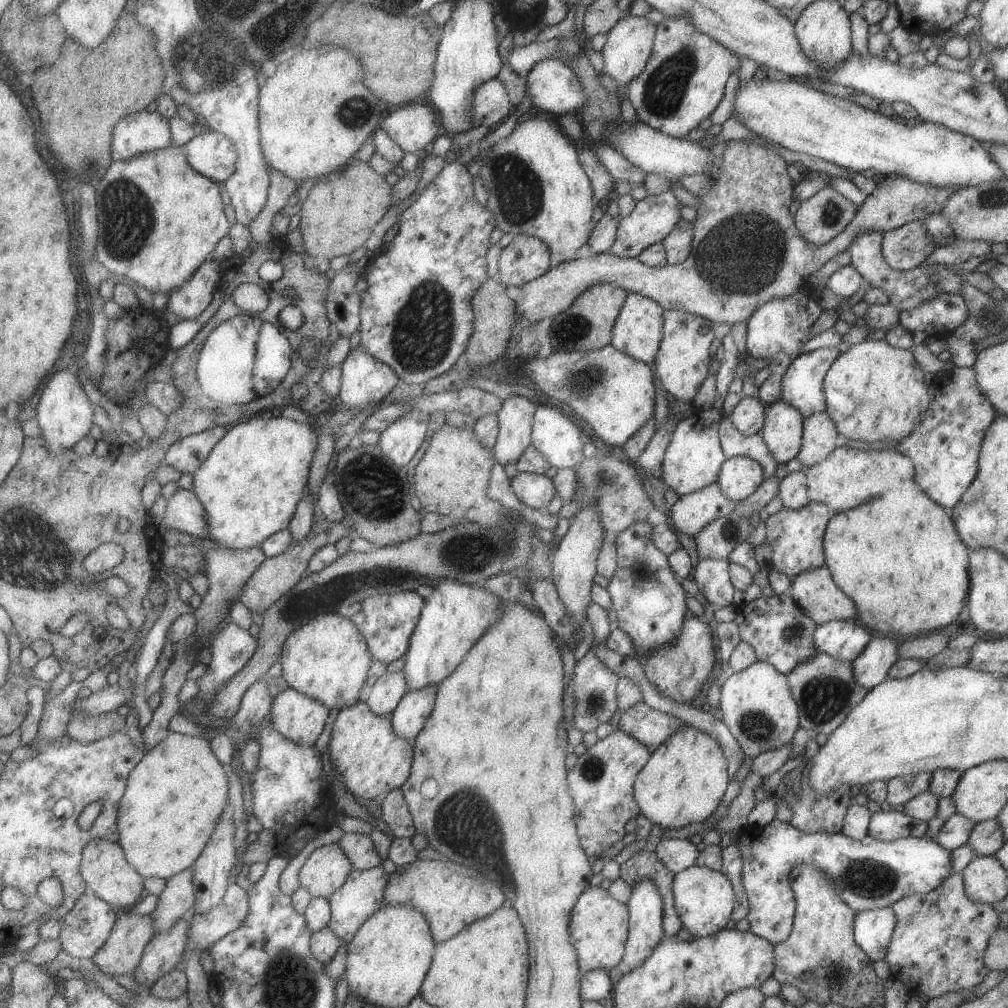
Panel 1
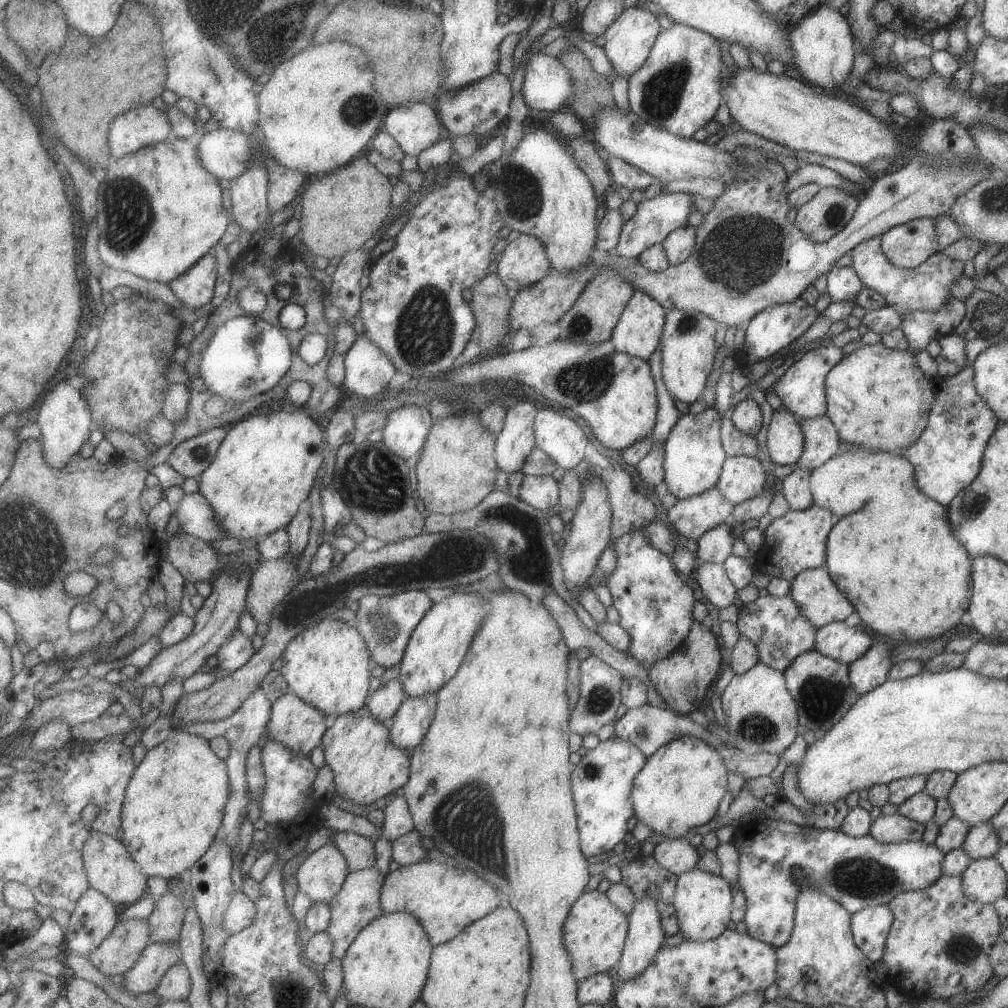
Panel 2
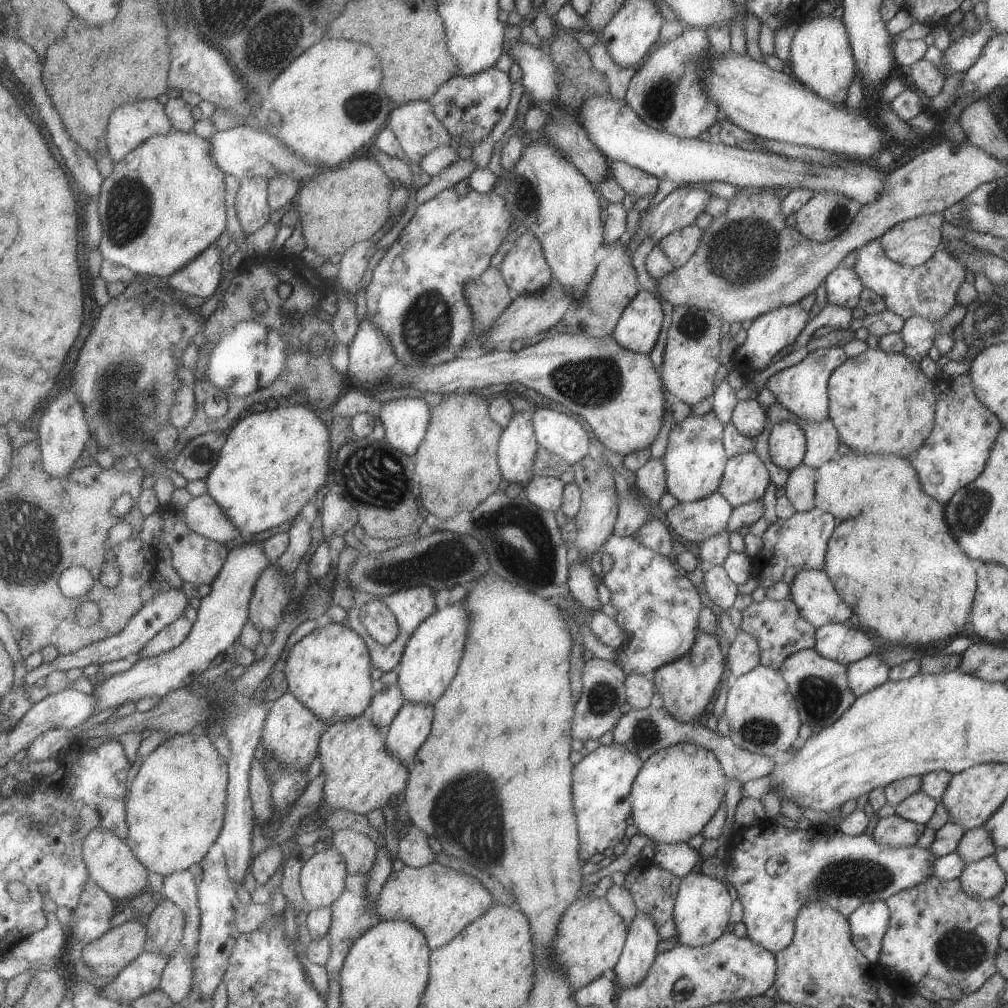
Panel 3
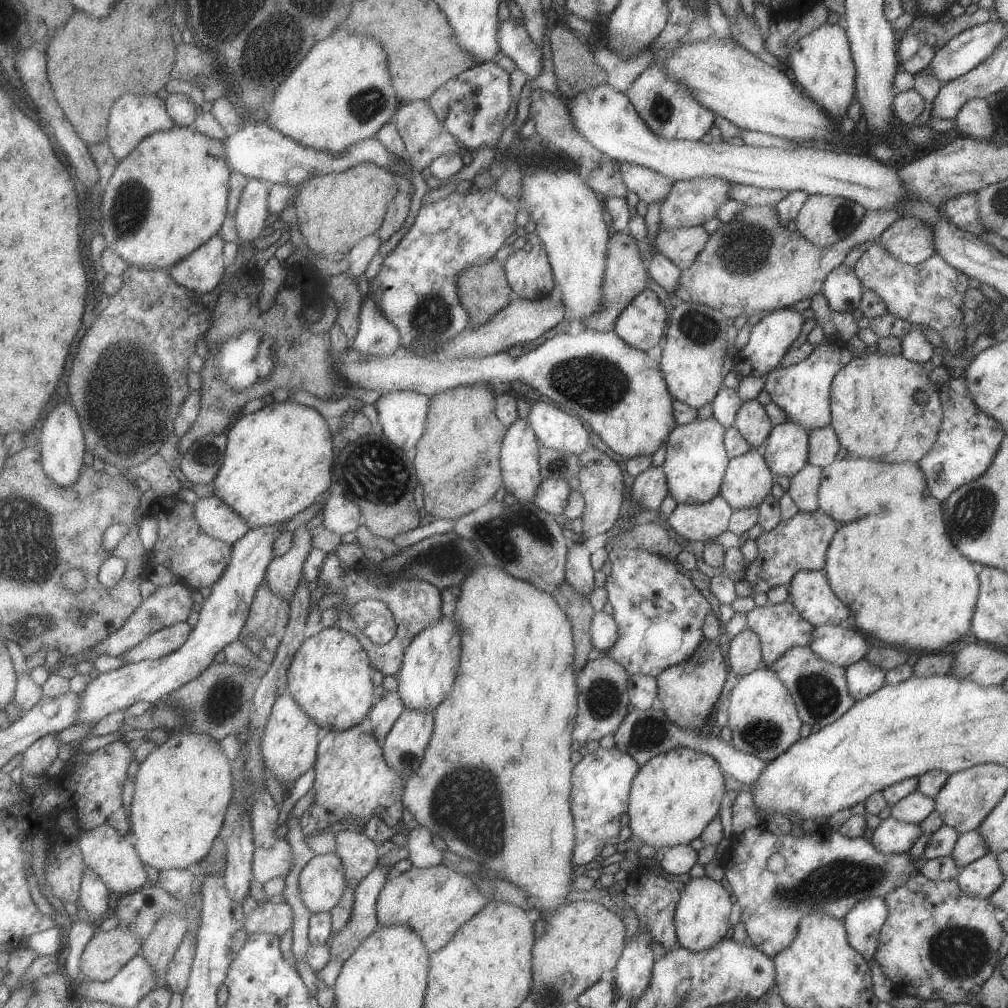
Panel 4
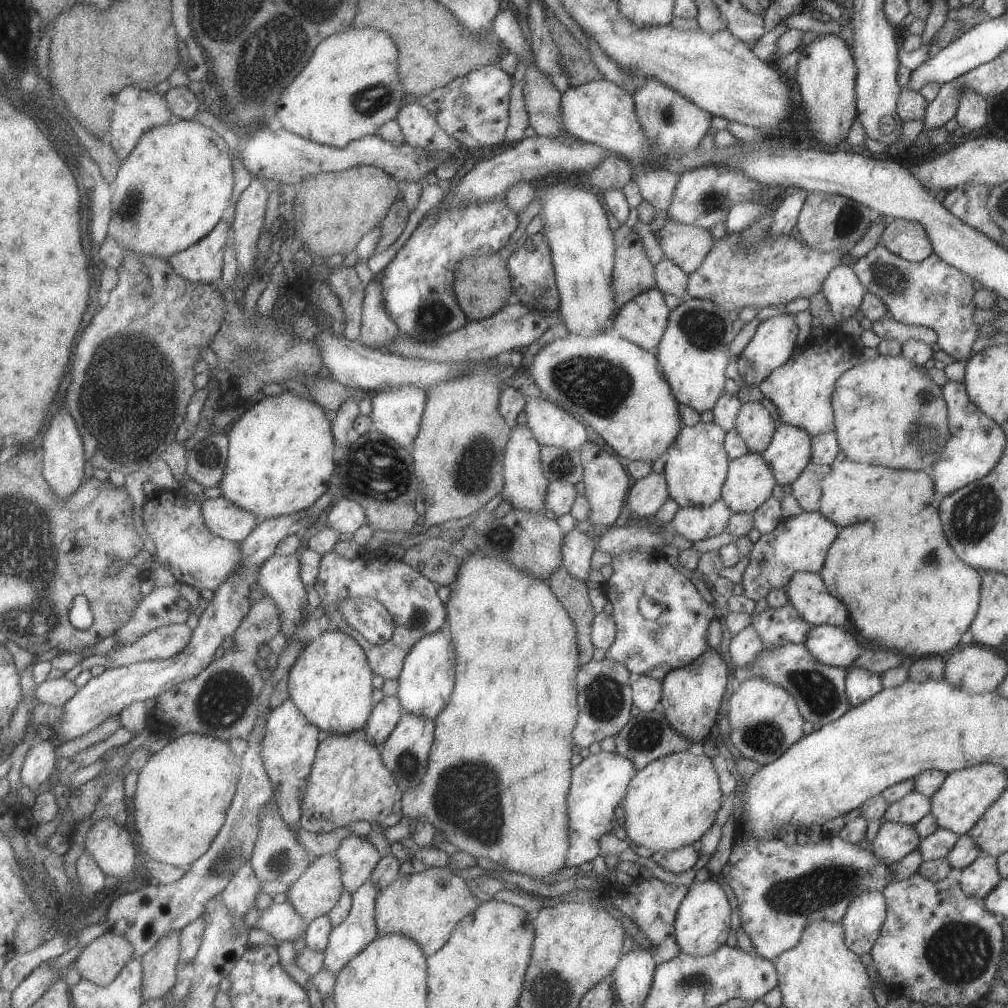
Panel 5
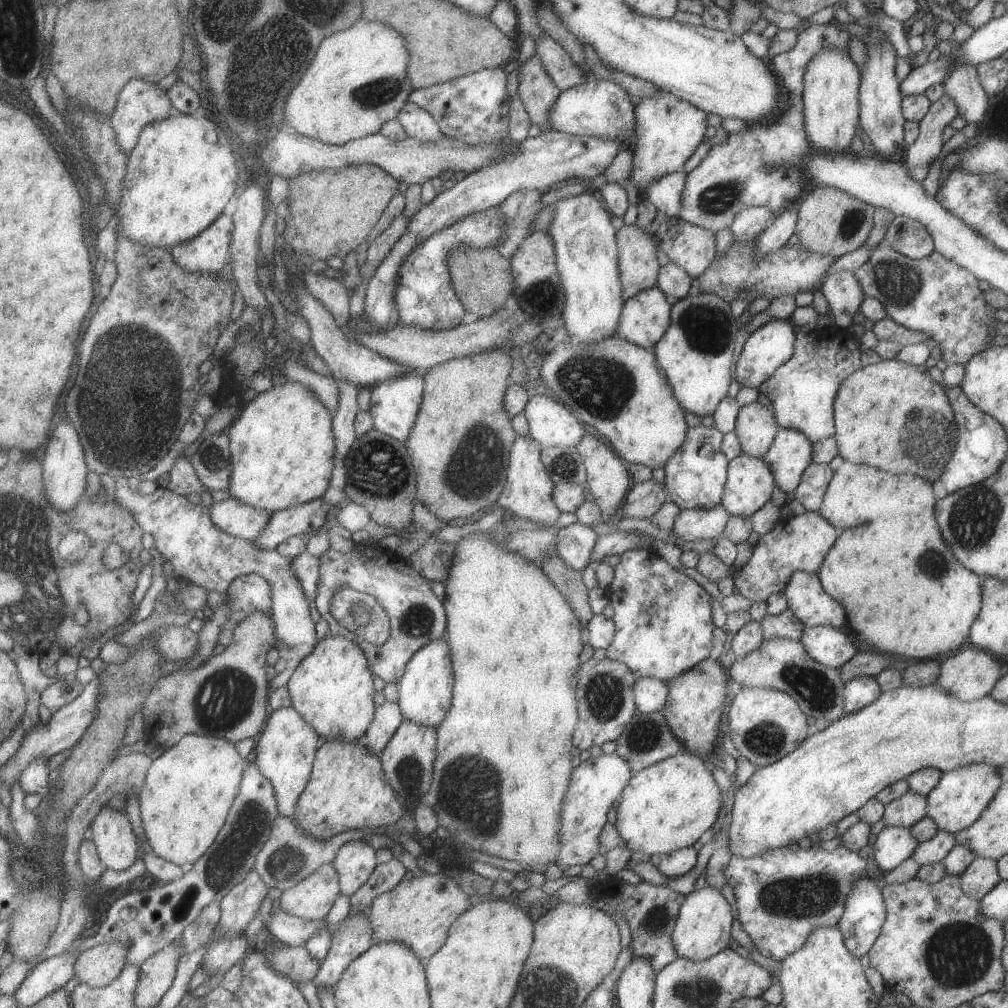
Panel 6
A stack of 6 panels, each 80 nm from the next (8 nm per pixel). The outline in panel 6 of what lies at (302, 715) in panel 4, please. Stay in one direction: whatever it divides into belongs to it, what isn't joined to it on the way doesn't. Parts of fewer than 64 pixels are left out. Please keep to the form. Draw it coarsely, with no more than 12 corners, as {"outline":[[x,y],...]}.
{"outline":[[293,706],[270,712],[254,759],[294,818],[319,733]]}

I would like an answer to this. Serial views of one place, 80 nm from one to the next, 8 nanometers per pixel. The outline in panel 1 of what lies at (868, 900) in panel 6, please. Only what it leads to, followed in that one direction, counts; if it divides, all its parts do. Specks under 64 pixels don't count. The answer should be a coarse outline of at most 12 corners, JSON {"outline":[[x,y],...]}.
{"outline":[[891,906],[855,913],[855,944],[884,958],[895,923]]}

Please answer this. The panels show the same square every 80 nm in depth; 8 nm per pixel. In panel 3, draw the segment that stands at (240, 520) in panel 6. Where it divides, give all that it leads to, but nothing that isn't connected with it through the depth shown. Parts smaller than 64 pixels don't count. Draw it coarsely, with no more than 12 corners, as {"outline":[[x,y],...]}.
{"outline":[[208,492],[184,513],[191,530],[225,544],[242,530]]}

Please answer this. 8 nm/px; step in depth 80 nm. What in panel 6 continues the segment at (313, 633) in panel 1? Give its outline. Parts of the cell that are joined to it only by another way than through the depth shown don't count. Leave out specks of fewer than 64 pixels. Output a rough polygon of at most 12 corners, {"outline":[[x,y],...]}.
{"outline":[[331,633],[296,668],[293,707],[327,741],[364,741],[376,674]]}

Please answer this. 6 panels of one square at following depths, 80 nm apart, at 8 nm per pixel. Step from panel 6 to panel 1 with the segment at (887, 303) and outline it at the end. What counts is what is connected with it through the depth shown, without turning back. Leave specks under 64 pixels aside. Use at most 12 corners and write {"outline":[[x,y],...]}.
{"outline":[[862,232],[846,251],[863,282],[901,312],[936,297],[935,263],[893,270],[882,234]]}

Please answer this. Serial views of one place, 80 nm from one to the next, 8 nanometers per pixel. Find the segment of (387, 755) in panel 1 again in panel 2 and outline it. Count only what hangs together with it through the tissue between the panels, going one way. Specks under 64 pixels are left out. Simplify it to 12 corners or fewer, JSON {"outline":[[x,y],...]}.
{"outline":[[367,707],[322,740],[335,792],[368,809],[401,793],[412,754]]}

